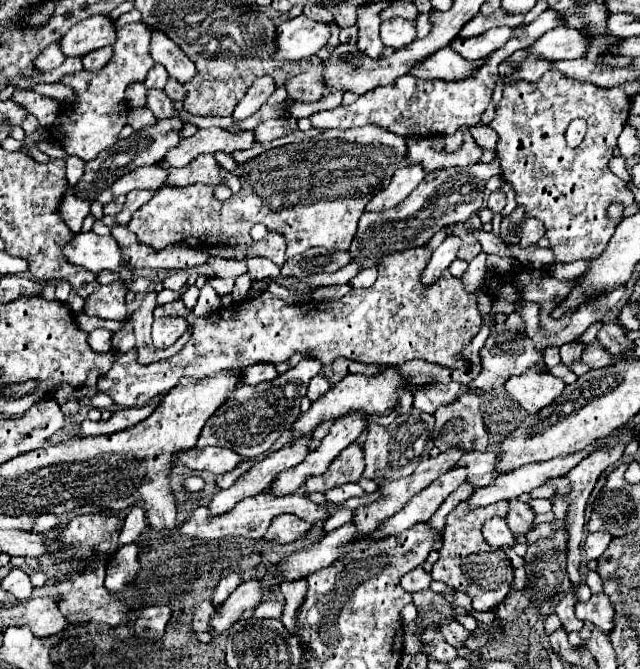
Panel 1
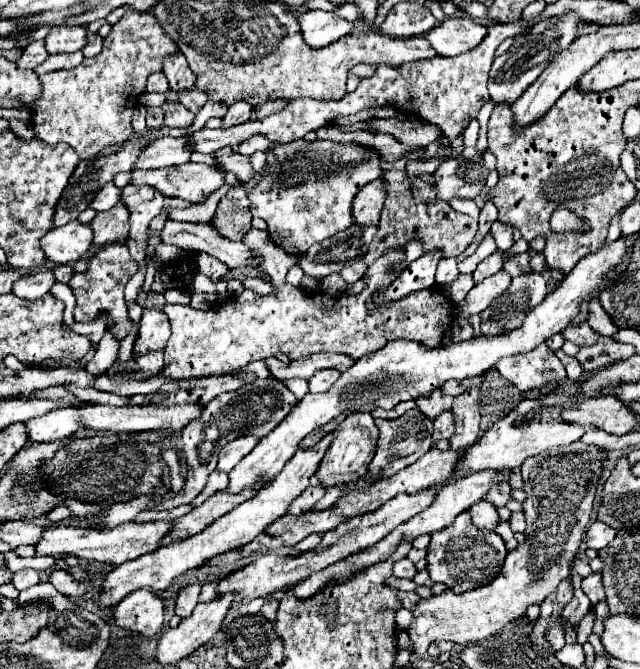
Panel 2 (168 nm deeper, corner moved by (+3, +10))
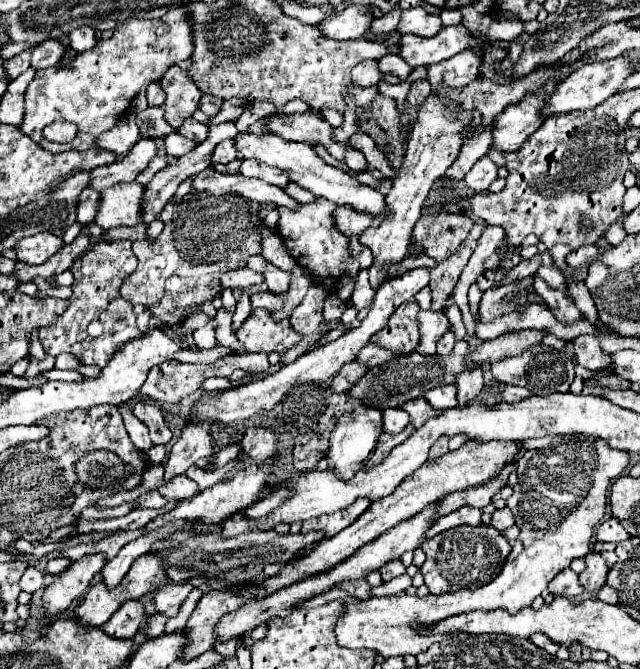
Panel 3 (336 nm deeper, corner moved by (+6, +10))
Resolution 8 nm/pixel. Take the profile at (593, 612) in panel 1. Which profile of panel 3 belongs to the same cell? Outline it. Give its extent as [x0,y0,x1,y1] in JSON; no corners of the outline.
[579,550,609,592]

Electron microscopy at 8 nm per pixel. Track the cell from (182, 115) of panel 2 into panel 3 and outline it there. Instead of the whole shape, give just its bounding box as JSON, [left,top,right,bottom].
[179,118,207,144]

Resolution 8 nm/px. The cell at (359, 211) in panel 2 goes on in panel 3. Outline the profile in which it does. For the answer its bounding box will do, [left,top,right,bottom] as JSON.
[333,206,373,236]

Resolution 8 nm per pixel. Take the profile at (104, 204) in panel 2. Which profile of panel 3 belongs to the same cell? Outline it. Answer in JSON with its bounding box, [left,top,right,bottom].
[77,188,99,224]

